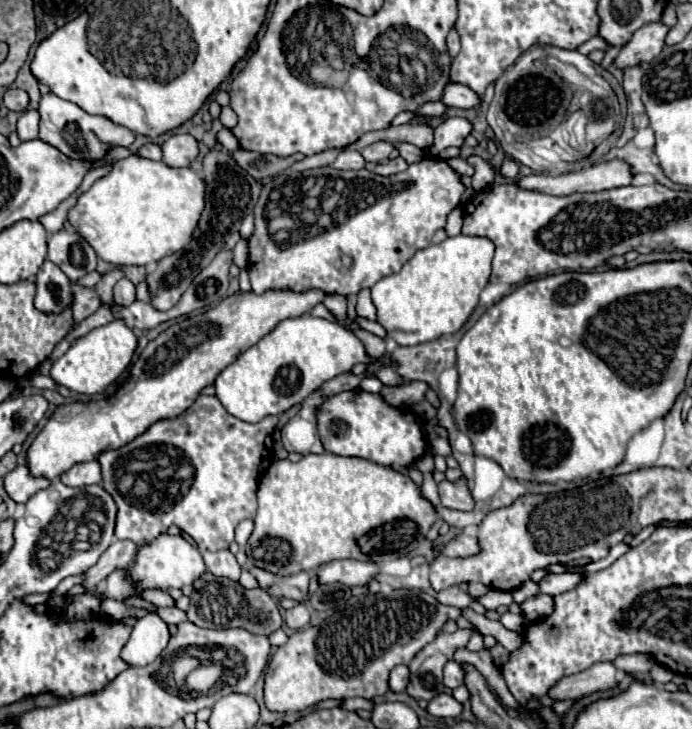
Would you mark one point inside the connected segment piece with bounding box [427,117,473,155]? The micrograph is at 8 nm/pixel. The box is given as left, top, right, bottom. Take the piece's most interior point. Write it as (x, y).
(451, 133)

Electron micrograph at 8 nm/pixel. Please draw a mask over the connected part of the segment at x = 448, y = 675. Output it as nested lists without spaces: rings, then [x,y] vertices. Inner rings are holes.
[[[449,661],[445,665],[445,681],[443,681],[449,689],[455,689],[459,685],[463,685],[463,669],[459,667],[457,661]]]

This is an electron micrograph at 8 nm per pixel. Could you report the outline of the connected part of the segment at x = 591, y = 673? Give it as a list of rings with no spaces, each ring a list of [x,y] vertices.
[[[595,663],[593,667],[589,667],[581,673],[559,679],[559,683],[555,683],[551,687],[551,691],[547,691],[547,695],[553,701],[579,699],[581,695],[589,695],[595,691],[615,687],[615,683],[617,683],[615,673],[617,673],[617,669],[613,663]]]

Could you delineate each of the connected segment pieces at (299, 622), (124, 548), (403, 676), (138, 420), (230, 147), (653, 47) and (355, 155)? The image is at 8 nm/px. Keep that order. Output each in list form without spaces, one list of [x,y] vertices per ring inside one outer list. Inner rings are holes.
[[[299,603],[299,605],[295,605],[293,609],[287,609],[287,611],[285,611],[285,623],[287,623],[293,631],[307,627],[307,625],[309,625],[309,607],[303,605],[303,603]]]
[[[115,541],[99,557],[99,561],[85,573],[83,585],[89,589],[89,593],[93,593],[95,589],[99,589],[101,581],[105,581],[105,577],[111,571],[115,571],[119,567],[127,567],[135,555],[137,555],[137,547],[131,541]]]
[[[397,665],[391,671],[391,675],[389,675],[389,689],[393,693],[401,693],[401,691],[405,691],[407,683],[409,683],[409,669],[407,669],[407,665]]]
[[[315,289],[303,291],[303,293],[265,291],[263,295],[255,295],[253,291],[247,291],[247,293],[239,291],[239,293],[223,299],[217,307],[205,311],[203,315],[191,315],[191,317],[171,325],[167,331],[163,331],[157,339],[153,339],[145,347],[139,361],[135,361],[135,365],[131,367],[127,383],[113,397],[101,399],[101,401],[91,401],[91,403],[77,401],[77,403],[61,405],[55,409],[55,413],[49,417],[47,425],[41,429],[41,433],[35,437],[33,445],[29,447],[29,453],[27,453],[29,471],[39,477],[57,479],[61,473],[69,471],[75,463],[93,461],[103,451],[119,449],[119,447],[131,443],[135,437],[139,437],[143,431],[147,431],[153,423],[181,415],[183,411],[187,411],[191,407],[191,403],[197,399],[201,389],[207,385],[213,385],[219,371],[223,371],[223,367],[231,365],[239,353],[253,347],[259,339],[263,339],[263,335],[271,333],[283,319],[301,317],[301,315],[309,313],[323,299],[325,299],[325,293],[315,291]]]
[[[221,129],[215,137],[217,137],[217,143],[221,143],[227,151],[235,151],[235,149],[239,149],[237,139],[231,135],[231,131],[229,131],[229,129]]]
[[[649,23],[645,27],[641,27],[639,31],[635,31],[635,35],[621,47],[617,59],[613,61],[613,65],[617,69],[627,69],[627,67],[635,67],[635,65],[649,65],[653,57],[659,55],[659,51],[665,45],[665,35],[667,35],[667,27],[663,23]]]
[[[341,151],[339,157],[333,163],[335,169],[363,169],[365,159],[361,157],[359,151]]]

